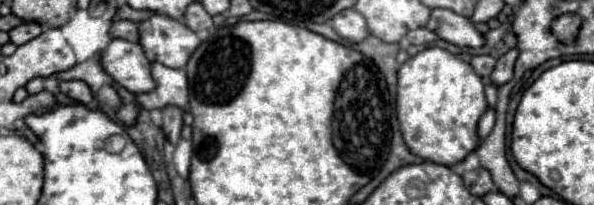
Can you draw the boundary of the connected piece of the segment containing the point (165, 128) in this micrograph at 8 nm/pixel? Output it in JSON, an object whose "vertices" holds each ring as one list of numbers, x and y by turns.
{"vertices":[[168,106,162,110,162,132,164,136,172,142,172,144,178,144,180,140,180,130,182,130,182,110,176,108,176,106]]}

